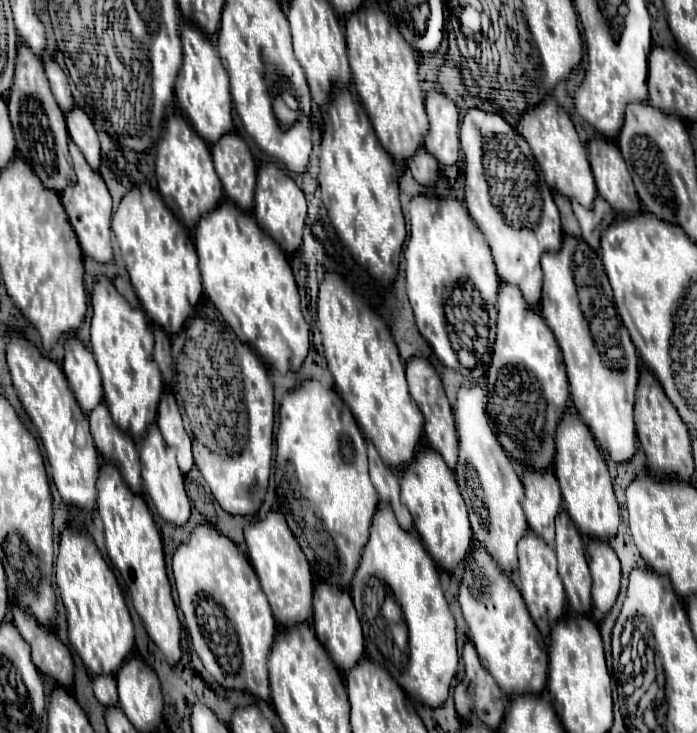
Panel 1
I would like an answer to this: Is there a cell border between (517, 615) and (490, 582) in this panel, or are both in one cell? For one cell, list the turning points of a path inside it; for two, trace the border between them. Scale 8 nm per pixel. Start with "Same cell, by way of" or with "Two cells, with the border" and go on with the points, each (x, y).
Same cell, by way of (509, 600)

